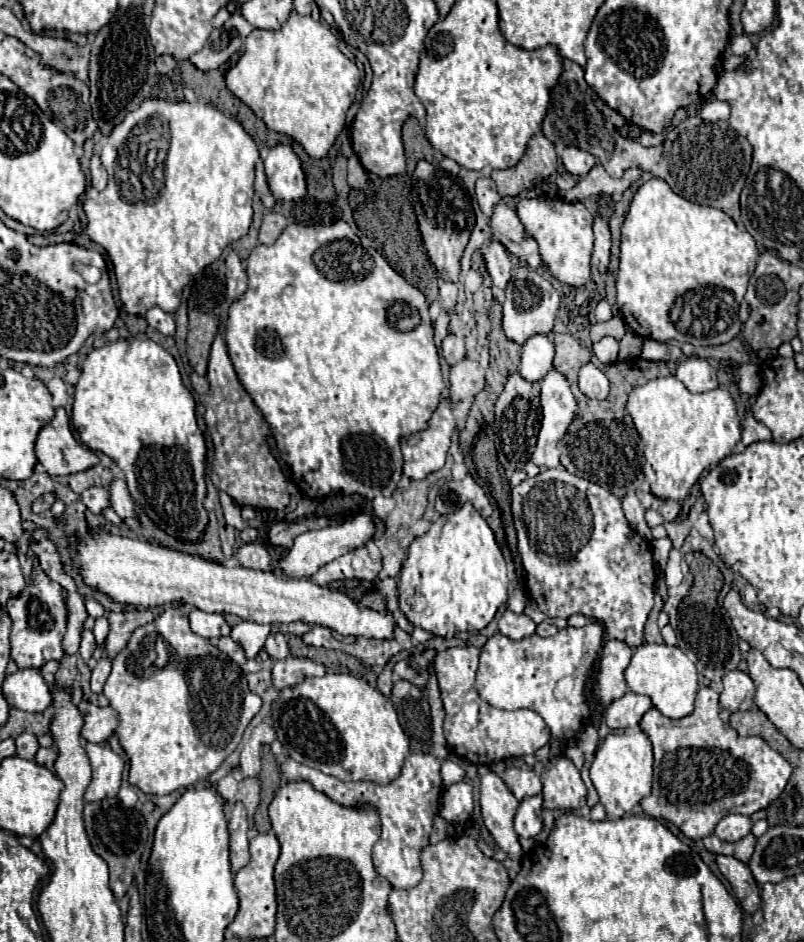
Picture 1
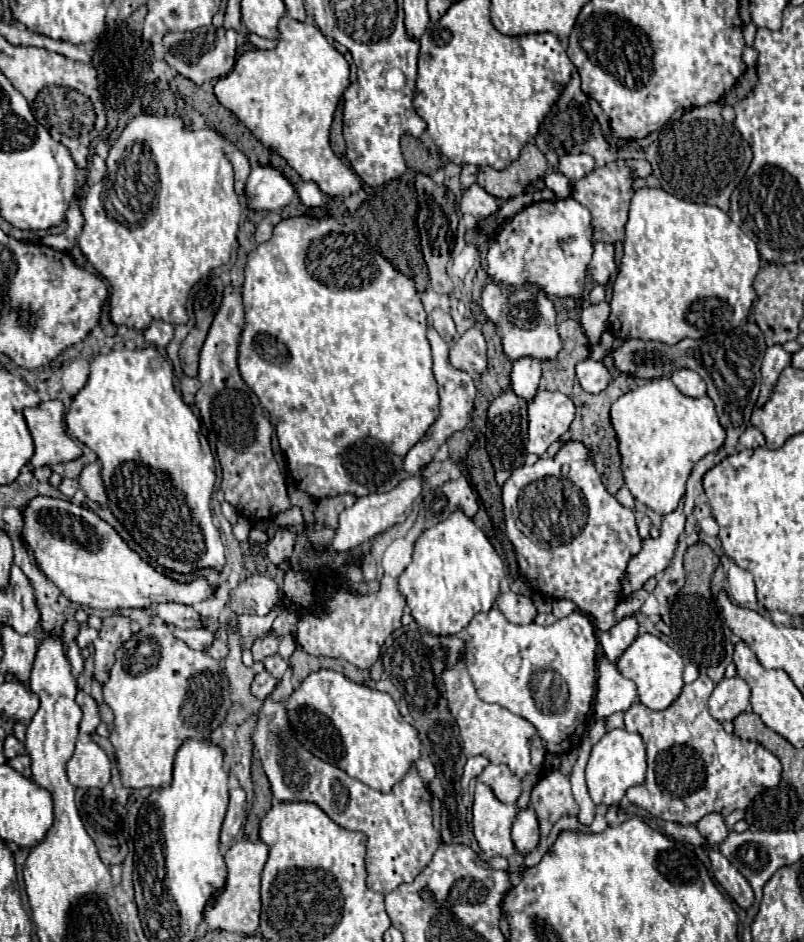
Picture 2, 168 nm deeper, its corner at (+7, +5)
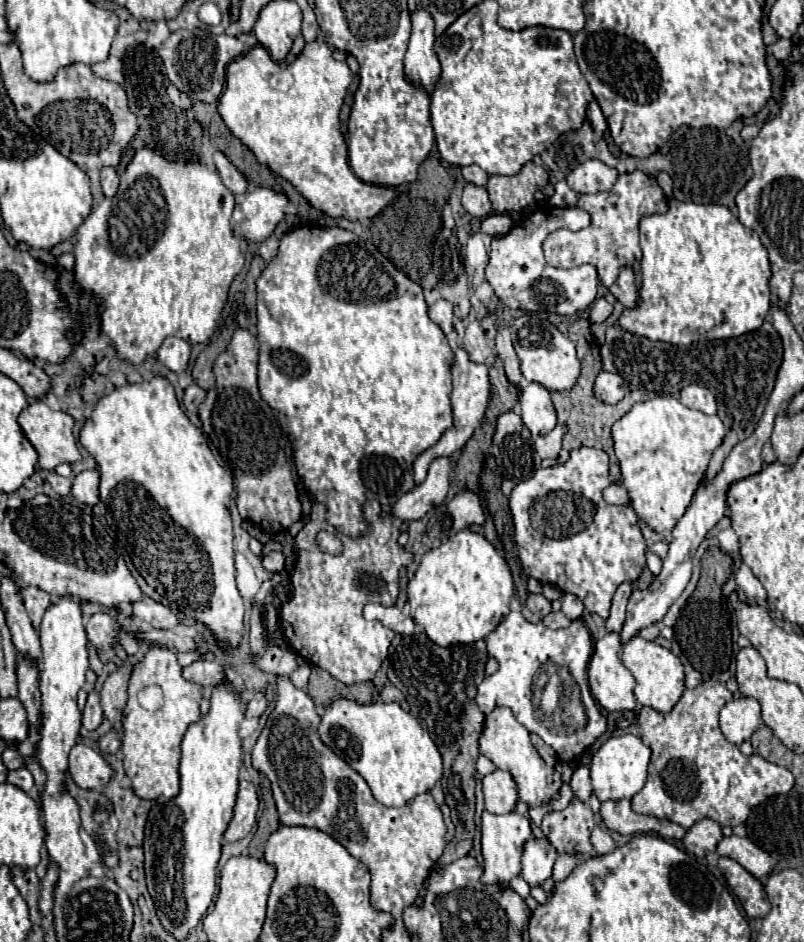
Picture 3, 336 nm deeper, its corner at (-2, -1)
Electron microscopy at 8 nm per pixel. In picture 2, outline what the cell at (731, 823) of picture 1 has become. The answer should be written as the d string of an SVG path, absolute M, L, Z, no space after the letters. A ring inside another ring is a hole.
M708 813L704 819L698 821L698 831L702 837L706 837L706 847L718 847L730 833L730 829L724 823L724 815L720 813Z

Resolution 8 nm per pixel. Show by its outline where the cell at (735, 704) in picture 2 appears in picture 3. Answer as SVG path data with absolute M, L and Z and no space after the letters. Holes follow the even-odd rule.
M739 695L721 709L719 721L725 739L733 745L741 745L743 741L749 741L761 725L759 701Z

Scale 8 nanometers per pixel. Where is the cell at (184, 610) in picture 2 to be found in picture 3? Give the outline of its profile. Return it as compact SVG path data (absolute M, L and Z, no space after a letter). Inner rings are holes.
M151 599L135 601L131 603L131 607L133 607L133 619L143 621L155 629L173 629L179 625L177 615L169 607L155 603Z

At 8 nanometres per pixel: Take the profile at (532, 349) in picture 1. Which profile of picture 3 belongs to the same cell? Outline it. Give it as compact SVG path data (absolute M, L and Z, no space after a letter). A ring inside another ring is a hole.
M529 383L527 387L523 387L519 405L521 419L533 437L545 435L557 425L549 391L545 387L539 387L539 383Z

